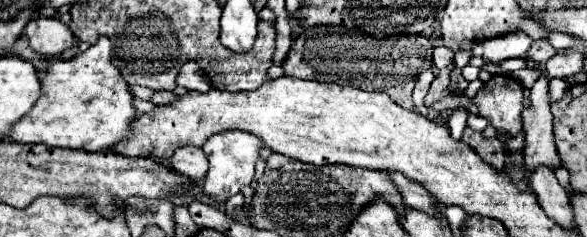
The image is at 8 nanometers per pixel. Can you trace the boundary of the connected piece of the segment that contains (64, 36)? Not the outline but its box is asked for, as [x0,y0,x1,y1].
[25,17,75,57]

